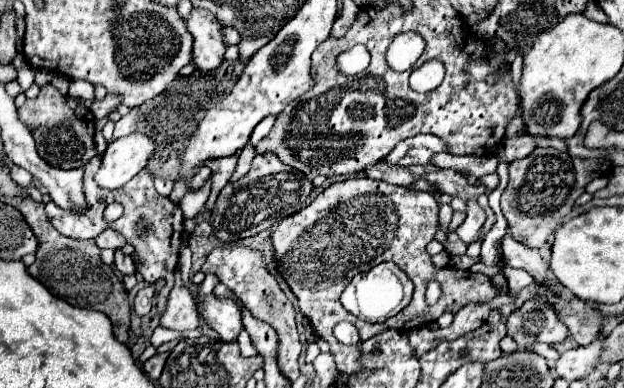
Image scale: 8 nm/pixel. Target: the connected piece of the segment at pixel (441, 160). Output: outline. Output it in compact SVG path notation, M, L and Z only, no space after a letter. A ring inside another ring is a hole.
M439 153L430 161L431 164L438 167L454 169L475 176L477 179L495 173L498 162L498 158L493 154L480 157L477 155L452 155L450 153Z

